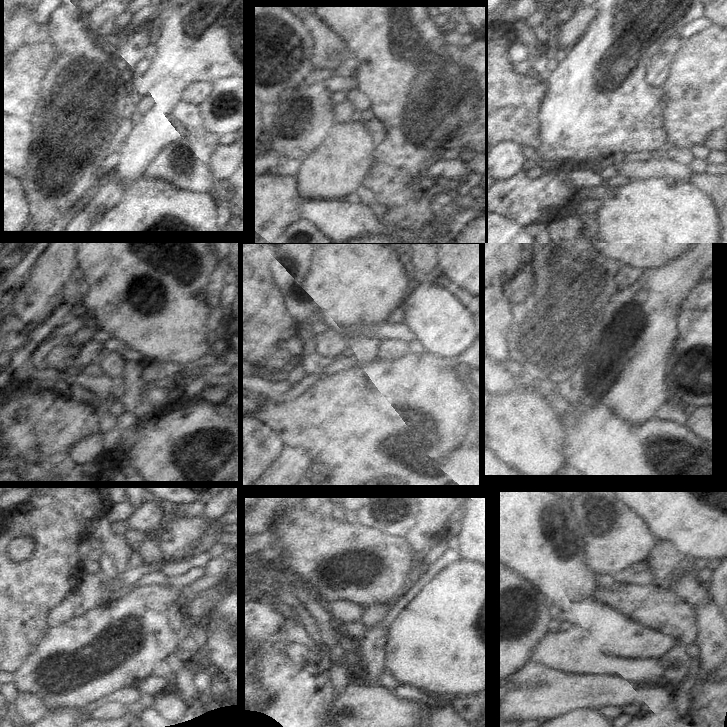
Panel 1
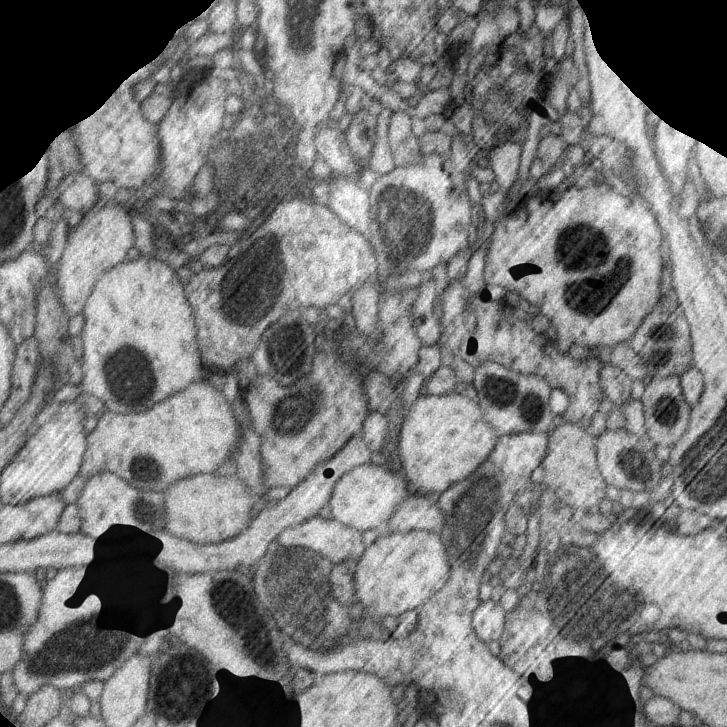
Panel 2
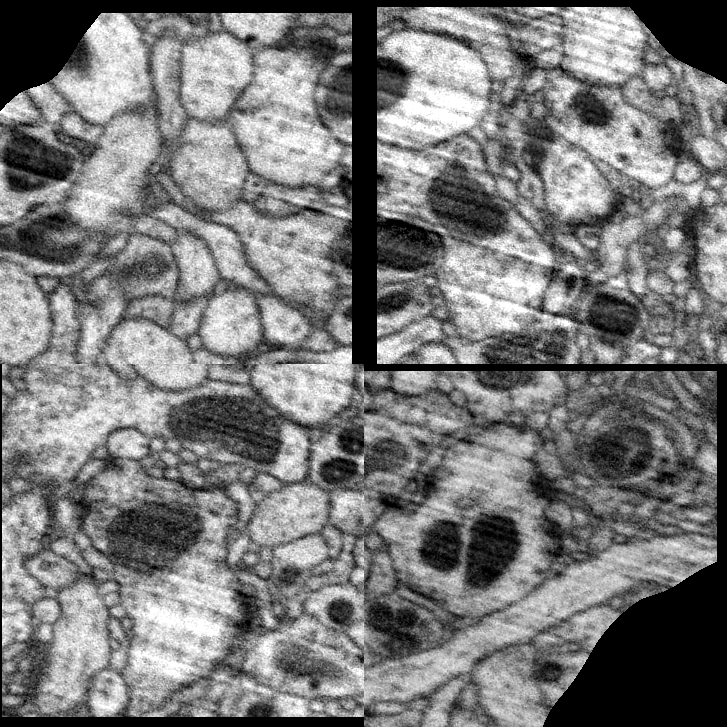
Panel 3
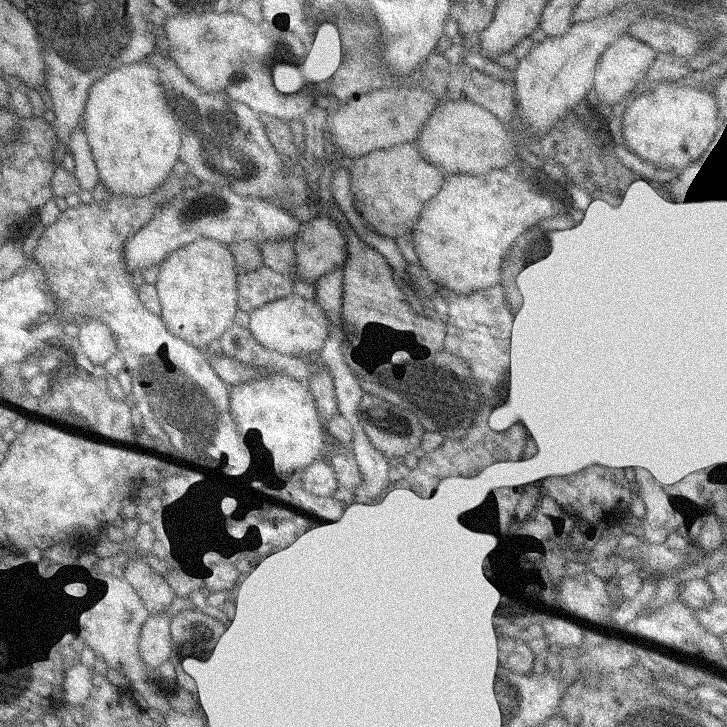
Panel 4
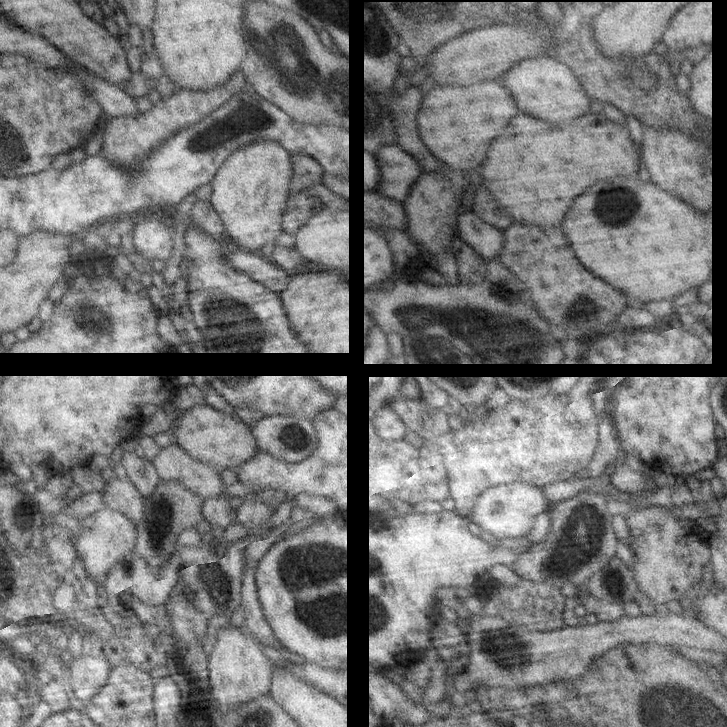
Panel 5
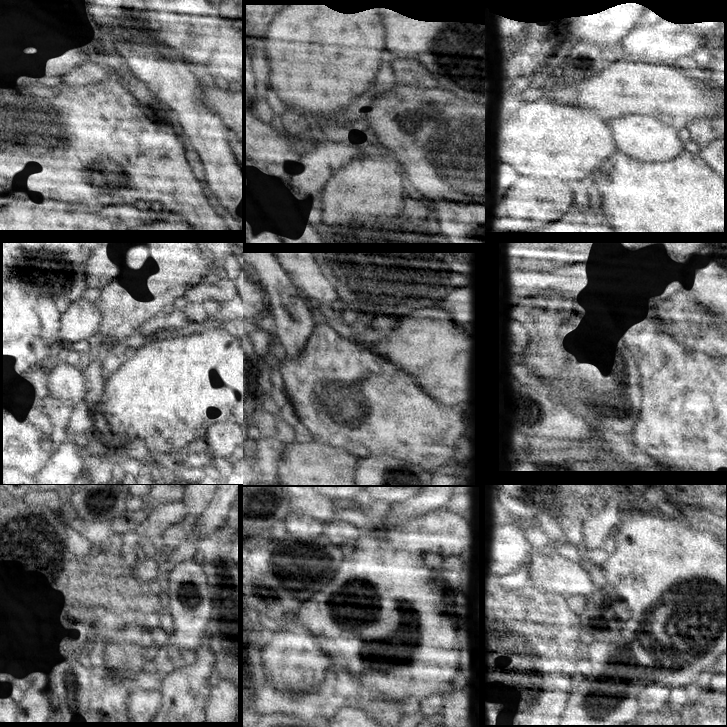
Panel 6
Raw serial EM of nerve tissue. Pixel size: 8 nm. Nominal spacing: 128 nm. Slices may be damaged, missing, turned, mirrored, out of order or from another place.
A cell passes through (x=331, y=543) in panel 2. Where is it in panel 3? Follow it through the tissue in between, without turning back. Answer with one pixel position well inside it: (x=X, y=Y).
(x=199, y=275)

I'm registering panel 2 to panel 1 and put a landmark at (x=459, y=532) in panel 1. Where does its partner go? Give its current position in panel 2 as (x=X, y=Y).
(x=230, y=393)

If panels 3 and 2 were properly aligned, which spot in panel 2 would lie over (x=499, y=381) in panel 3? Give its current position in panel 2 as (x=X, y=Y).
(x=426, y=235)

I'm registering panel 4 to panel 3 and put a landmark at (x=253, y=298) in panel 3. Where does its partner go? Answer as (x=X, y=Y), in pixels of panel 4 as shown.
(x=315, y=331)

